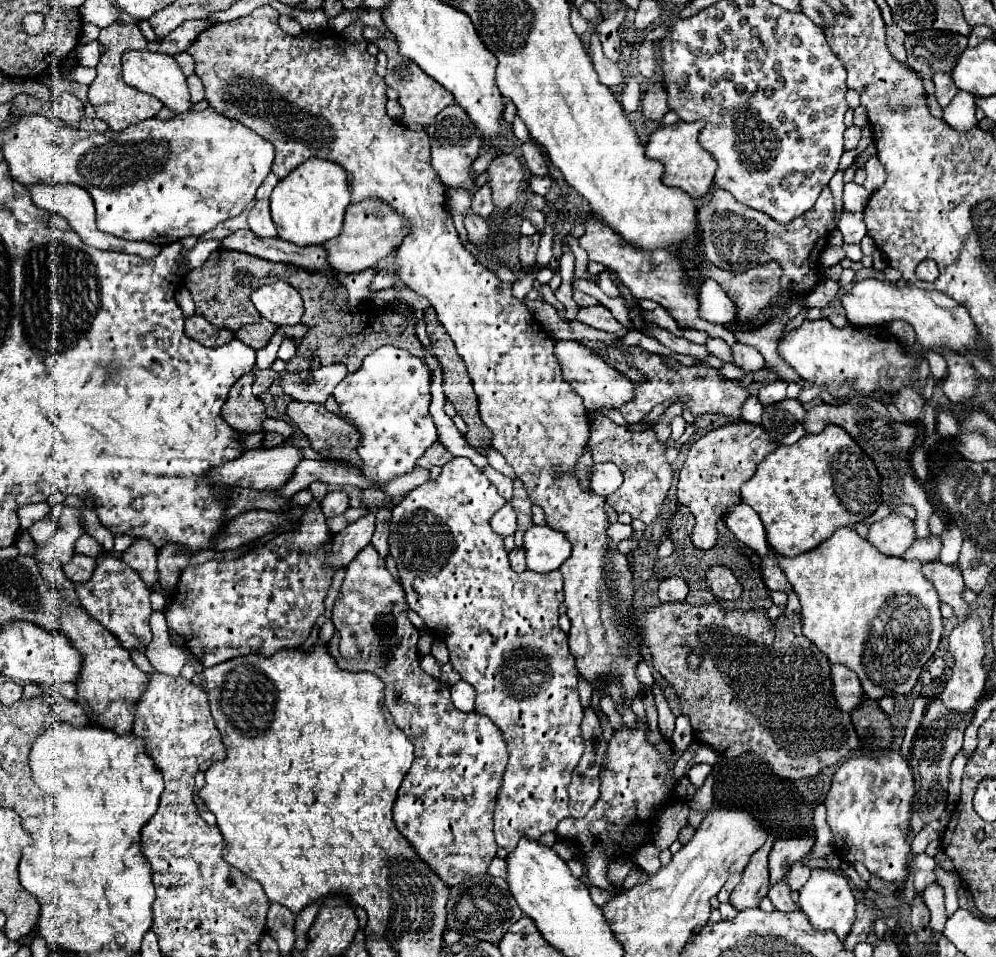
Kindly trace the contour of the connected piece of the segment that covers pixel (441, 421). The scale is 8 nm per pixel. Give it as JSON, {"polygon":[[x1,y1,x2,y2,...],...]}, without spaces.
{"polygon":[[422,345,422,350,426,355,426,361,430,363,432,371,434,371,434,381,432,381,432,405,430,405,430,415,436,423,436,429,438,429,438,441,440,445,444,445,446,449,450,449,450,453,454,457,466,457,470,459,478,469,484,469,484,465,488,465,486,457,480,455,474,447,470,447,464,439,464,435,456,429,456,425,452,423,452,419,444,413,444,403,446,403,446,397,444,397,444,391,442,391,442,371,436,363,436,359,428,353,426,347]]}

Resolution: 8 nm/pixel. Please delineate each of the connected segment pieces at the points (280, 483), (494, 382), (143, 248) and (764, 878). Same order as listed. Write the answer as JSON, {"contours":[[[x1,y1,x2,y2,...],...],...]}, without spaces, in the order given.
{"contours":[[[280,443,272,449,256,449,256,451,244,451,242,457,226,463,224,467,214,469,208,479,212,483,220,485,230,485,230,487,250,487,250,489,270,489,276,491,284,487,292,477,298,467,298,463,304,459,302,451,290,443]],[[264,5,242,19,208,27,190,45,188,53,194,57,196,75,202,79,204,99,210,107,228,119,240,121,274,145,276,157,272,173,278,179,284,179,292,169,310,157,328,159,346,169,354,203,368,197,382,199,410,223,412,233,402,241,400,249,394,251,398,277,406,287,430,299,438,321,444,325,466,363,474,391,480,399,480,417,494,435,492,447,506,457,510,467,514,467,534,505,544,509,548,525,564,533,564,537,572,543,572,557,560,571,564,575,566,615,570,617,568,645,576,659,580,677,592,685,600,679,608,679,604,695,610,695,616,705,624,703,630,707,632,701,642,695,636,665,644,659,644,641,638,637,640,629,632,625,632,571,626,555,620,553,618,545,614,545,614,541,606,535,610,527,604,511,606,499,584,489,576,477,576,463,584,455,590,439,588,411,582,405,582,397,578,397,562,377,560,363,554,355,554,341,536,323,526,303,512,295,512,283,498,279,460,243,446,207,446,187,430,163,428,135,424,129,410,131,398,121,390,121,386,115,386,83,376,75,376,59,366,51,366,45,368,41,350,43,344,39,342,51,338,41,330,33,326,35,322,31,292,37,278,27,278,11]],[[40,183,36,187,30,187,30,195,32,195,32,201,38,207,44,207,44,209,48,209,52,213,62,215,68,221,68,225,80,235,80,239,90,247,98,247,98,249,104,249,104,251,124,251,124,253,132,253,132,255,138,255,138,257,144,257,144,259,156,257,160,253,160,249,162,249,158,245,132,243,132,241,124,241,124,239,118,239,114,235,98,231,96,217,94,217,94,203,90,201,90,195,84,189,80,189,78,185,42,185]],[[768,837,762,849,758,849,742,873,742,881,730,895,730,905,738,911,758,907,768,895,768,853,772,849,774,837]]]}

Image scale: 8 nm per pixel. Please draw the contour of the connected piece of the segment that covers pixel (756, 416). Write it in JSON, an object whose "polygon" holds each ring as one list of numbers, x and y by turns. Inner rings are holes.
{"polygon":[[750,397,742,407,742,419,759,424,762,421,762,403,756,397]]}

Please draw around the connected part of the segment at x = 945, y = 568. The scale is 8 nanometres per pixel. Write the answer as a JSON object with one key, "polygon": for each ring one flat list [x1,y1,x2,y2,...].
{"polygon":[[934,561,930,565,924,565,922,571,924,571,926,579,936,585,940,601,952,605,956,617,960,617,960,619,966,617,968,603,964,603,964,599,960,597,960,591,964,589,964,581,962,581,962,575,958,573,958,569,954,565,942,565,940,561]]}

